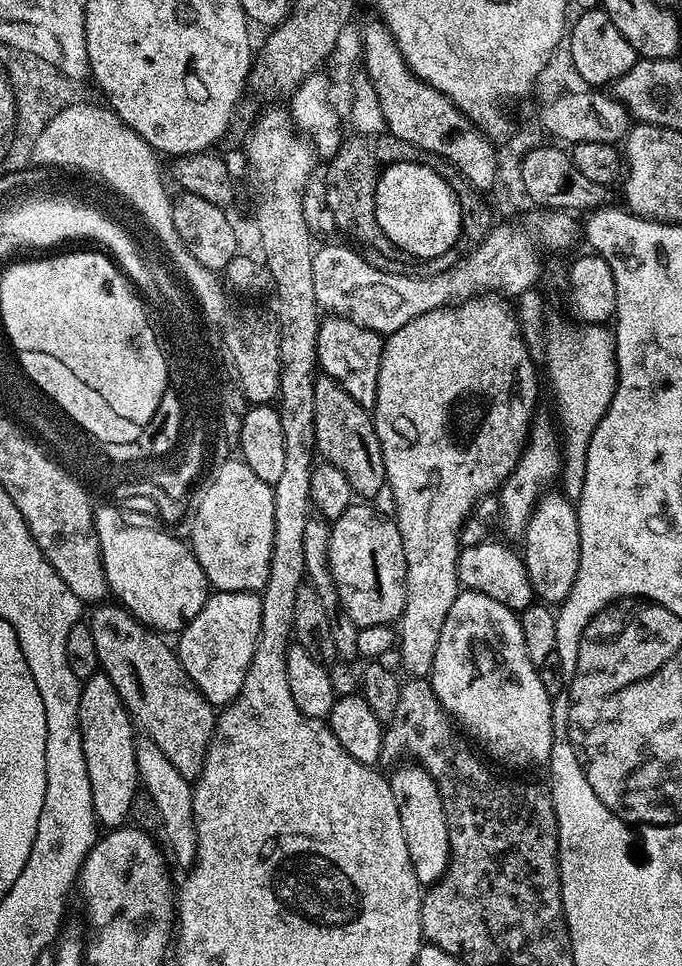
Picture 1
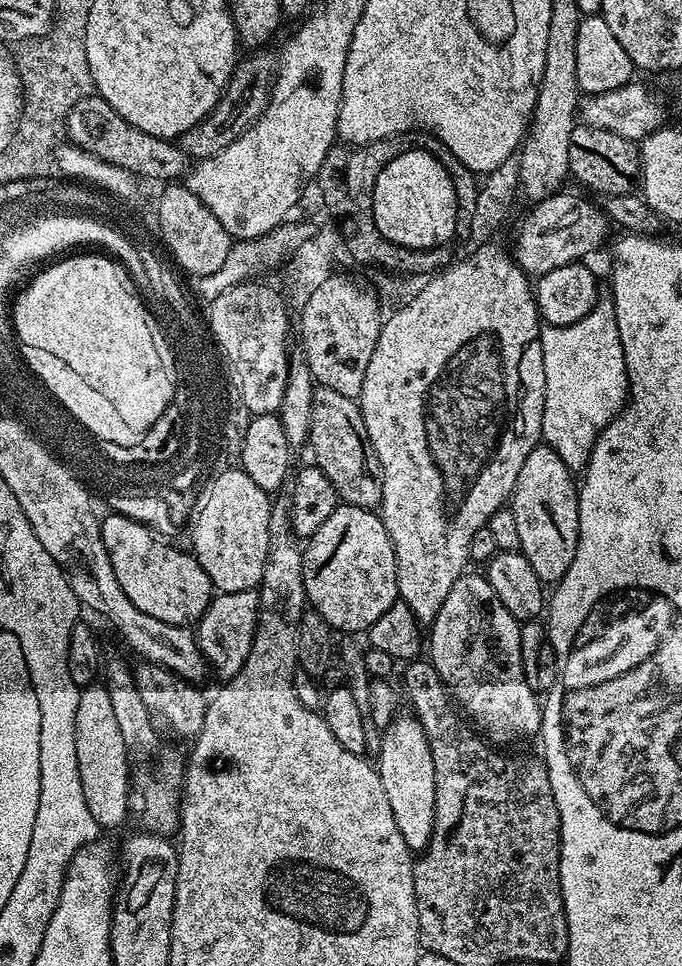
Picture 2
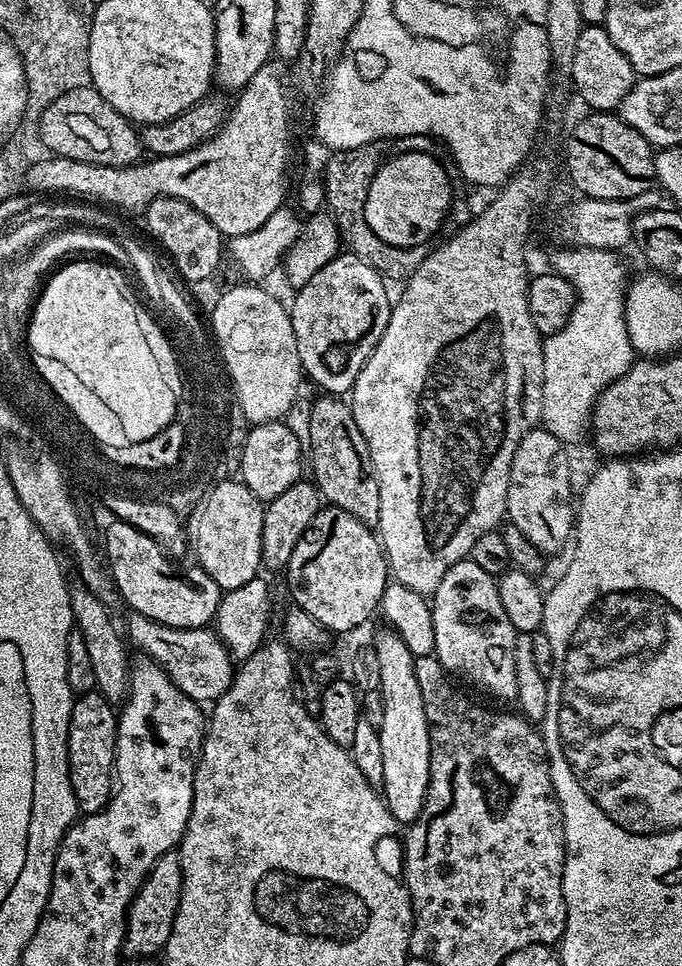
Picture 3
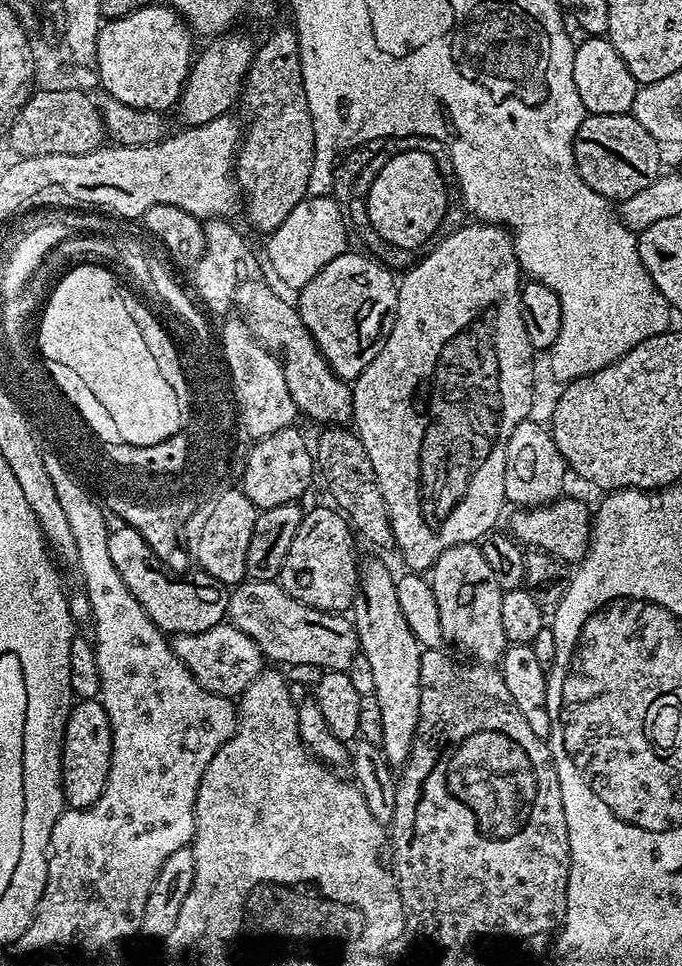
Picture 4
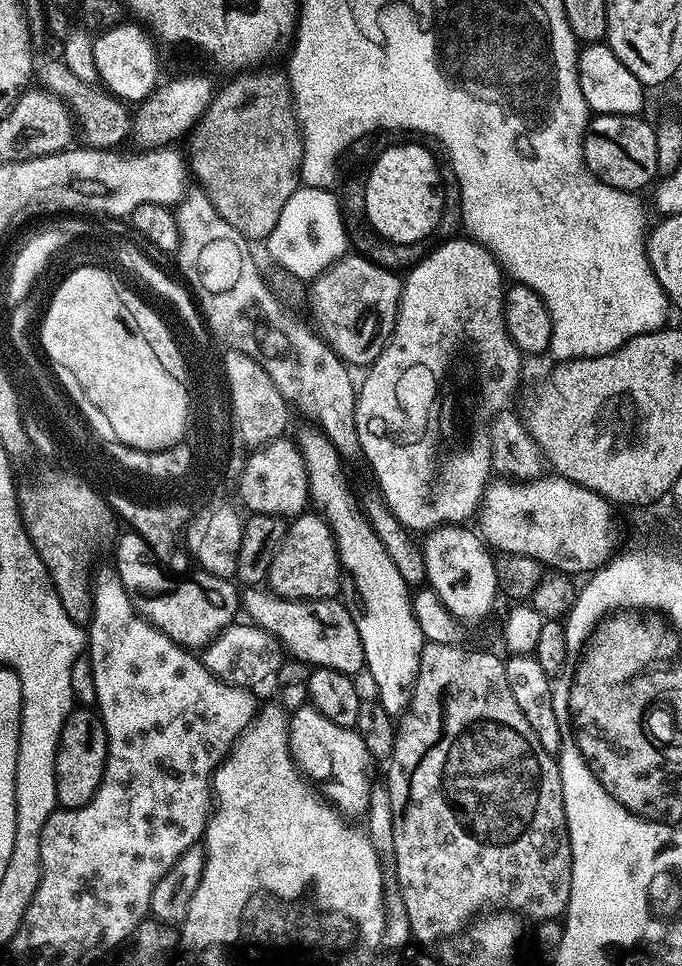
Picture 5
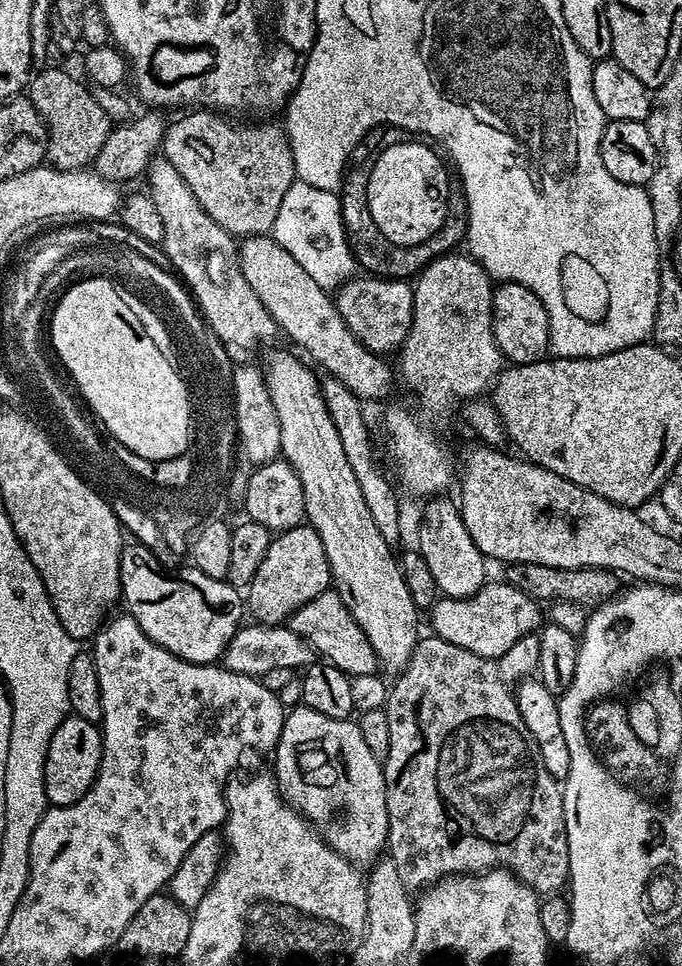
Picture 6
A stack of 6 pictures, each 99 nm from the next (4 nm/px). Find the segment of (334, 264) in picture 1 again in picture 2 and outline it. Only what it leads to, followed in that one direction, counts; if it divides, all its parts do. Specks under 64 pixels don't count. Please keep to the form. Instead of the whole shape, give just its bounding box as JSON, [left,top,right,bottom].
[514,190,610,278]

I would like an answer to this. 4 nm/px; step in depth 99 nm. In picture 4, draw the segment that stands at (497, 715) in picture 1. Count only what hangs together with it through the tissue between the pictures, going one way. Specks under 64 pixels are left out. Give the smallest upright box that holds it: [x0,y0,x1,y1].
[430,544,509,665]

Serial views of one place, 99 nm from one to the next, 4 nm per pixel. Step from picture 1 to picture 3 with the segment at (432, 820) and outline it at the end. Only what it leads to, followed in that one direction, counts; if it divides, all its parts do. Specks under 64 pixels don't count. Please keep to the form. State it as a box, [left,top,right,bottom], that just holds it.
[370,626,432,826]

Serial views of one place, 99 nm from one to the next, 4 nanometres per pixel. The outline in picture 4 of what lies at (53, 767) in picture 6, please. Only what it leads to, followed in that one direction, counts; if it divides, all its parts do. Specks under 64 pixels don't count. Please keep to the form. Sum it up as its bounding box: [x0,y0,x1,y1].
[60,699,112,810]

